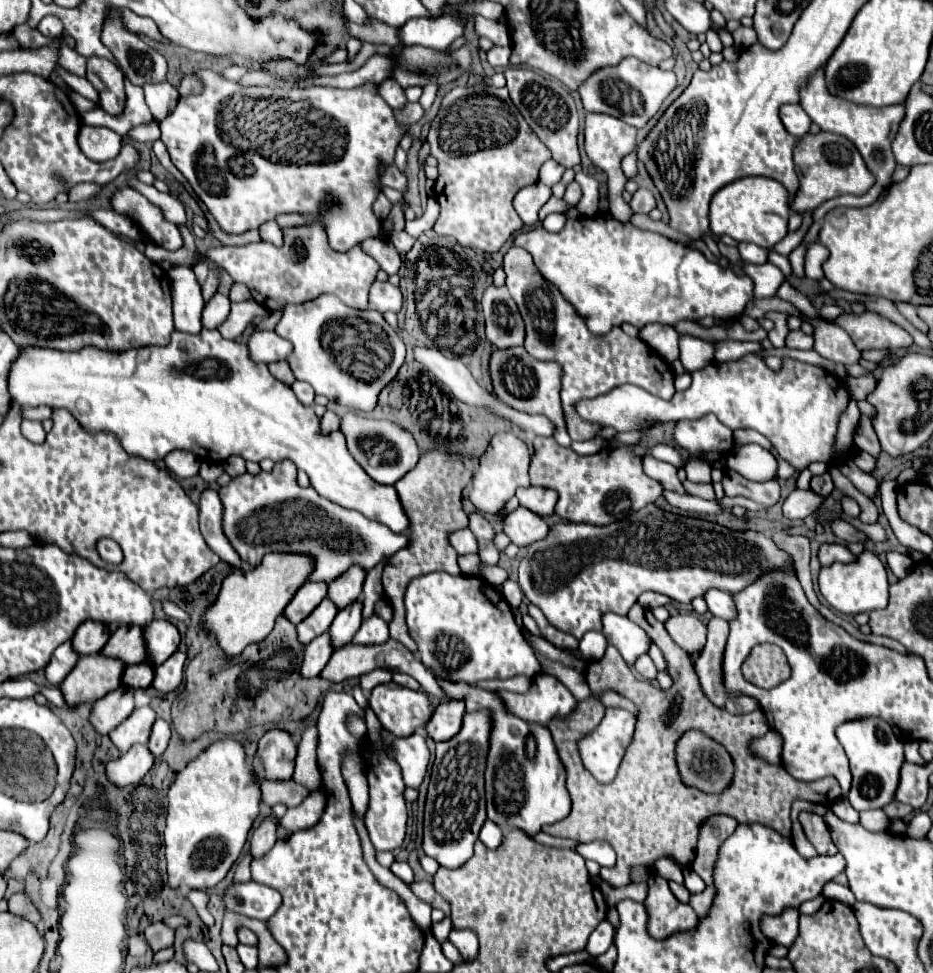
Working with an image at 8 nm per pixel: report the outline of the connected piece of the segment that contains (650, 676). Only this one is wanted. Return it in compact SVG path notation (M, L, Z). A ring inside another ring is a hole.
M645 654L645 656L641 656L641 658L637 660L635 670L637 670L645 680L655 680L655 678L657 678L657 668L655 668L653 660L651 660L647 654Z

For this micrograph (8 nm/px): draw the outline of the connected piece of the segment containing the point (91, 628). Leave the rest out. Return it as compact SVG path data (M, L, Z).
M85 622L85 626L79 626L77 634L73 636L73 650L79 656L99 654L101 648L107 644L107 640L109 634L105 626L101 626L99 622Z

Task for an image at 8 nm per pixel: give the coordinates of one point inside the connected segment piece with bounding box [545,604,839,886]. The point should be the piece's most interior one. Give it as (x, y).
(648, 811)

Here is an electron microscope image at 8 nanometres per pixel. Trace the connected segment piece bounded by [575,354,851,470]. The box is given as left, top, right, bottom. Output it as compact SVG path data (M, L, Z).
M747 354L739 360L729 362L729 364L727 362L711 362L705 368L695 370L693 372L693 384L685 392L675 392L675 396L671 400L663 400L659 396L653 396L653 394L645 392L643 388L633 386L633 384L623 384L623 386L613 388L609 394L597 396L593 400L577 402L575 412L585 422L593 422L593 424L599 424L599 426L605 426L605 428L615 428L617 432L645 432L649 426L653 426L657 422L699 420L701 416L711 412L719 418L719 422L723 422L731 430L751 428L751 430L761 432L765 438L769 438L769 442L773 444L773 448L777 450L777 454L783 460L793 464L797 470L803 470L811 462L819 460L819 462L831 464L831 462L841 460L841 456L845 456L845 452L839 452L835 448L835 438L837 438L839 418L847 410L849 400L851 400L851 396L849 396L849 390L843 384L843 380L837 378L835 374L825 372L823 368L803 364L803 362L797 362L793 358L783 358L781 370L775 372L759 356Z

